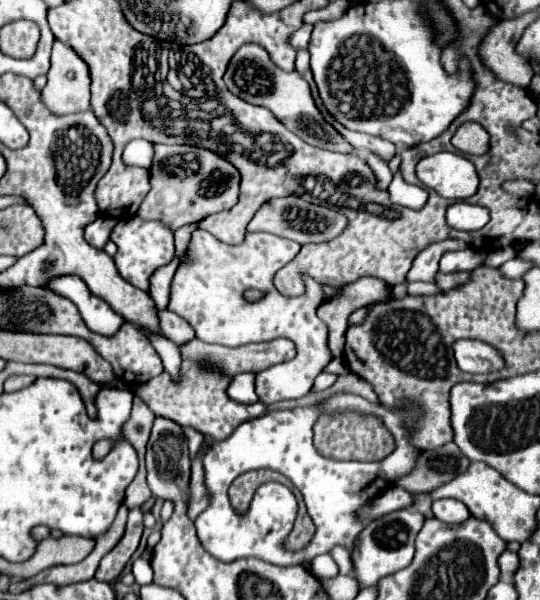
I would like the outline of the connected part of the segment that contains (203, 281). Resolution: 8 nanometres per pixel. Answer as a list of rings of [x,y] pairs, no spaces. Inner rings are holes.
[[[197,229],[189,247],[189,261],[177,269],[171,283],[169,311],[181,315],[195,329],[197,339],[205,343],[241,347],[277,337],[291,339],[297,345],[295,361],[269,367],[257,375],[259,401],[271,405],[307,395],[315,377],[333,359],[327,347],[327,325],[315,315],[315,309],[323,301],[323,289],[313,279],[307,281],[307,289],[299,297],[285,297],[273,287],[275,273],[299,253],[301,245],[271,233],[247,233],[241,245],[227,245],[211,233]],[[247,289],[259,289],[265,297],[257,303],[247,303],[243,299],[243,291]]]

